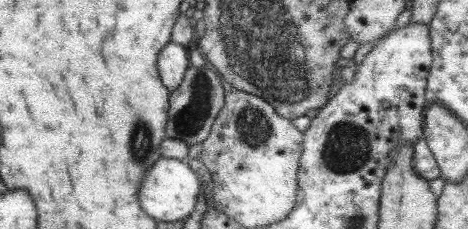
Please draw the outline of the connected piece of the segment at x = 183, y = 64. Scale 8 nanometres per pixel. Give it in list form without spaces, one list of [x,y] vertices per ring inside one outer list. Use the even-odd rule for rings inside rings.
[[[169,42],[162,48],[158,68],[162,72],[160,74],[162,84],[169,89],[169,92],[177,89],[189,65],[188,51],[183,46]]]

